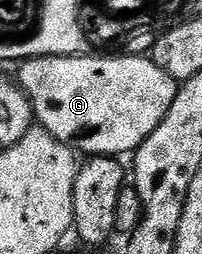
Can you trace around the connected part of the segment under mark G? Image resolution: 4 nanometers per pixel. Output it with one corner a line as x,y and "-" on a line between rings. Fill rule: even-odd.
43,55
41,59
25,59
19,67
18,82
32,102
35,122
46,128
59,143
65,143
84,157
131,156
144,144
146,137
158,129
170,105
174,105
178,90
176,80
158,69
151,58
139,55

